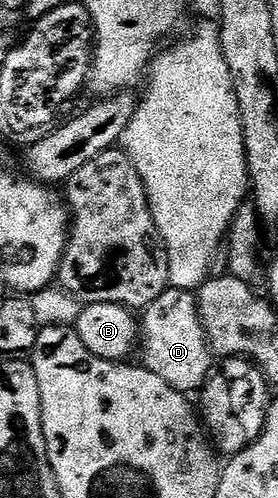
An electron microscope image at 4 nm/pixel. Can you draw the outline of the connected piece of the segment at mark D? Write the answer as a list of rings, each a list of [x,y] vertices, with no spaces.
[[[169,287],[142,313],[142,349],[144,345],[145,353],[143,368],[166,379],[170,387],[185,395],[202,390],[214,369],[214,354],[208,346],[208,336],[196,299],[195,292]]]

